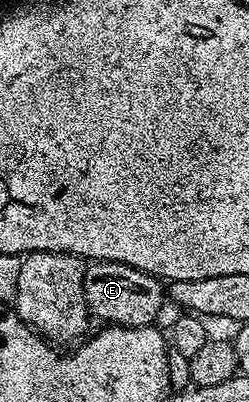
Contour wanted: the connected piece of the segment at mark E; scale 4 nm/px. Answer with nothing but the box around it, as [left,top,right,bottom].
[84,261,167,328]

